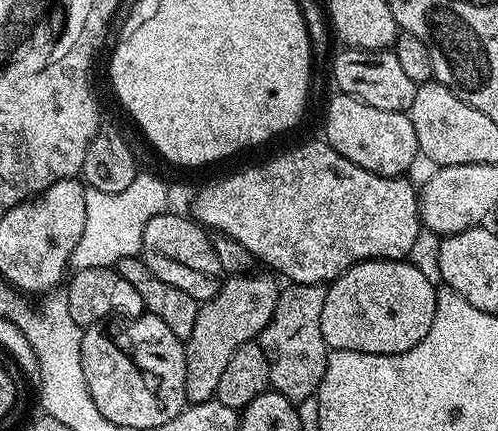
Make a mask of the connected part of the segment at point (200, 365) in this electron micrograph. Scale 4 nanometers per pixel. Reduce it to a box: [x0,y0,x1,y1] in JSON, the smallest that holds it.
[184,272,279,403]

